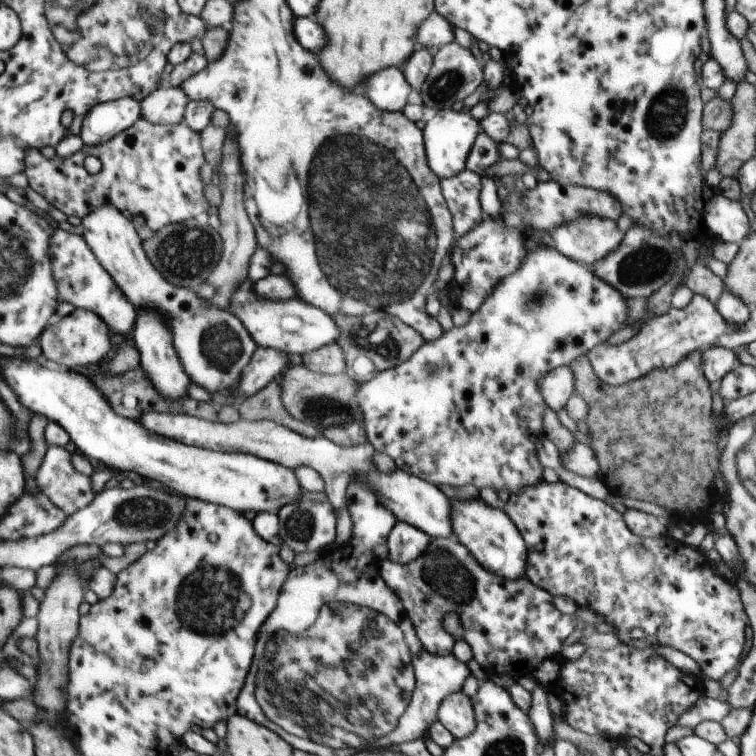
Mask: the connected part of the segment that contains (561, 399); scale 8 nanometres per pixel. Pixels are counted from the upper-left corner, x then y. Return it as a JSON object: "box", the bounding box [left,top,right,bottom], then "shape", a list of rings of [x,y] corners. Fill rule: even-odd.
{"box":[539,366,574,412],"shape":[[[567,366],[555,367],[541,378],[539,390],[546,406],[557,412],[574,392],[574,375]]]}

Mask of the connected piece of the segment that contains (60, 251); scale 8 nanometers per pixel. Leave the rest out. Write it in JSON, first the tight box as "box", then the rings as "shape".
{"box":[50,229,138,334],"shape":[[[57,229],[50,242],[50,256],[53,258],[54,277],[58,282],[60,300],[71,303],[77,309],[95,311],[117,334],[129,334],[138,322],[137,310],[126,294],[105,269],[98,256],[91,250],[83,235]]]}

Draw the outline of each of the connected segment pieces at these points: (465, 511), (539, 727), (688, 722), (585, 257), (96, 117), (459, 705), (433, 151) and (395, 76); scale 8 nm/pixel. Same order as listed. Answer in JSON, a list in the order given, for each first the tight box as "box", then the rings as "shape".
[{"box":[451,497,527,580],"shape":[[[475,497],[469,500],[451,499],[454,503],[453,536],[488,571],[515,580],[523,577],[527,560],[527,549],[523,539],[502,508],[489,506],[483,499]]]},{"box":[526,684,555,745],"shape":[[[539,684],[533,687],[532,692],[530,692],[530,709],[526,712],[534,725],[534,731],[539,734],[541,745],[553,740],[552,724],[555,718],[547,707],[547,689]]]},{"box":[676,696,730,730],"shape":[[[703,696],[696,700],[691,708],[679,715],[676,724],[693,730],[695,726],[703,721],[717,721],[720,723],[722,718],[729,712],[730,707],[720,700]]]},{"box":[548,216,623,266],"shape":[[[590,216],[565,222],[548,234],[559,254],[586,266],[602,260],[623,236],[615,221]]]},{"box":[82,97,142,145],"shape":[[[125,97],[95,106],[82,126],[85,145],[102,145],[130,129],[142,117],[142,101]]]},{"box":[438,691,476,739],"shape":[[[463,691],[450,694],[441,702],[438,719],[455,739],[469,736],[476,725],[470,698]]]},{"box":[423,107,481,180],"shape":[[[454,107],[439,109],[423,128],[423,142],[425,142],[425,156],[427,166],[438,175],[439,180],[453,177],[463,170],[463,162],[469,156],[471,145],[481,130],[481,123],[476,120],[467,109]]]},{"box":[361,68,412,111],"shape":[[[387,68],[377,74],[361,88],[363,96],[384,111],[401,111],[407,104],[412,88],[406,83],[402,70]]]}]

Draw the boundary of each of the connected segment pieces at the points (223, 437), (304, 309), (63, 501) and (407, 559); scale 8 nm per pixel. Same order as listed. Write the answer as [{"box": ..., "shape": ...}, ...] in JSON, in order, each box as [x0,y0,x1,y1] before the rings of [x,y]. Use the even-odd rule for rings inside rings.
[{"box":[139,412,373,546],"shape":[[[149,412],[139,420],[147,430],[191,444],[191,446],[203,446],[211,450],[221,452],[244,452],[268,461],[273,461],[287,468],[295,470],[297,467],[307,465],[315,470],[324,479],[324,492],[329,504],[335,510],[337,518],[337,537],[334,541],[341,546],[350,539],[352,522],[346,507],[346,496],[343,489],[351,478],[373,467],[372,446],[367,442],[354,447],[340,447],[333,441],[327,440],[323,435],[302,435],[300,432],[280,425],[272,420],[262,421],[235,421],[234,423],[214,423],[201,418],[193,418],[187,414],[161,414],[161,412]]]},{"box":[231,280,339,355],"shape":[[[247,280],[239,286],[239,294],[235,294],[235,302],[231,302],[231,310],[241,318],[241,322],[251,330],[251,336],[263,348],[277,348],[289,354],[304,355],[313,352],[320,346],[333,343],[339,337],[337,324],[333,319],[314,304],[305,302],[303,298],[293,298],[287,302],[275,302],[257,296],[255,282]]]},{"box":[35,446,99,516],"shape":[[[57,446],[49,448],[45,462],[39,467],[35,479],[38,488],[69,516],[87,508],[99,494],[93,490],[90,476],[77,472],[73,466],[71,454],[65,448],[57,448]]]},{"box":[386,521,429,564],"shape":[[[397,521],[386,542],[387,559],[394,563],[407,564],[421,556],[429,547],[429,536],[422,530]]]}]

